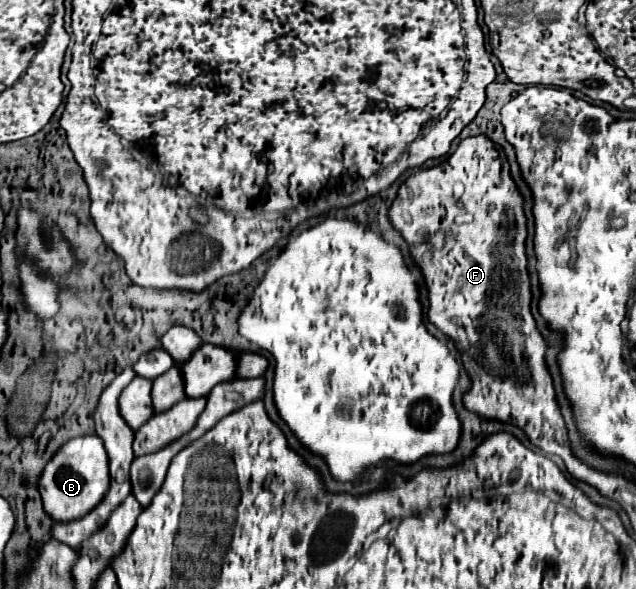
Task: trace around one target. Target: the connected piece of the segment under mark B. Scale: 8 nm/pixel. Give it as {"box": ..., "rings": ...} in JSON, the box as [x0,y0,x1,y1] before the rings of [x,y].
{"box":[37,435,109,521],"rings":[[[91,435],[63,443],[41,471],[37,489],[43,499],[43,509],[51,519],[73,521],[81,519],[81,515],[87,515],[101,501],[101,495],[105,495],[109,489],[109,467],[101,439]]]}

